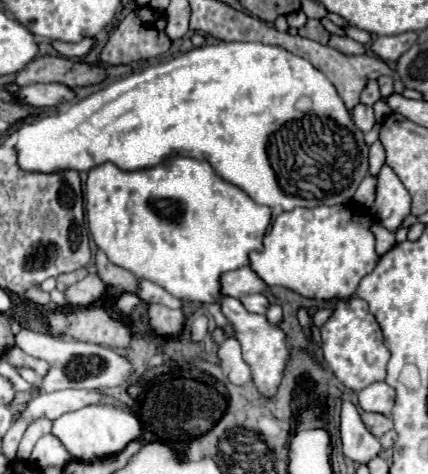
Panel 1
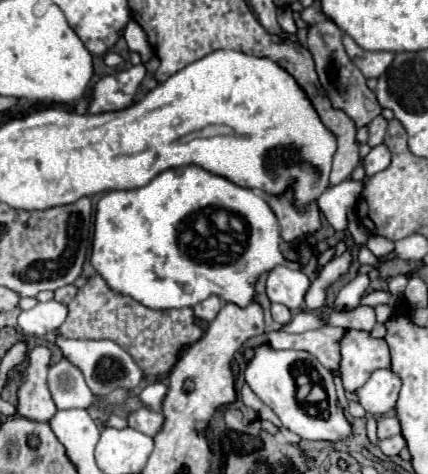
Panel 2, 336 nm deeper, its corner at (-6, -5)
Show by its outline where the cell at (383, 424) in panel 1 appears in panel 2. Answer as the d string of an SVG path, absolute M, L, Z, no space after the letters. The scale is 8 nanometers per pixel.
M382 416L382 418L378 420L378 438L384 440L384 438L396 436L396 434L400 434L398 418L396 418L396 416Z

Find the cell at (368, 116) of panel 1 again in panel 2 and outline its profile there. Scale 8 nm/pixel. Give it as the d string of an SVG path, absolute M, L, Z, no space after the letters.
M382 144L382 146L374 146L370 150L370 154L364 158L364 170L366 176L374 176L376 172L384 170L390 164L390 150Z

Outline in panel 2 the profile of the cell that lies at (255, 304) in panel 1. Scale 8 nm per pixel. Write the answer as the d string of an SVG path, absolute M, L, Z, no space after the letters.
M272 304L270 312L272 312L272 318L274 318L278 324L290 322L290 310L288 310L286 306L282 306L282 304Z

